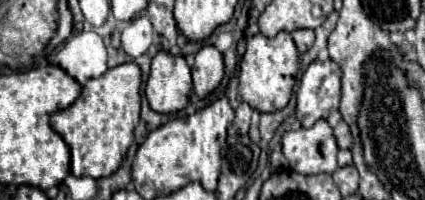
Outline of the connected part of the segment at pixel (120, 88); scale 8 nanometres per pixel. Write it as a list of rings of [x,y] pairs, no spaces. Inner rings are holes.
[[[136,62],[120,64],[110,68],[100,78],[88,80],[72,106],[56,112],[50,118],[52,128],[70,148],[70,166],[74,176],[92,176],[98,180],[114,174],[120,168],[134,140],[134,128],[140,118],[140,84],[140,66]]]

